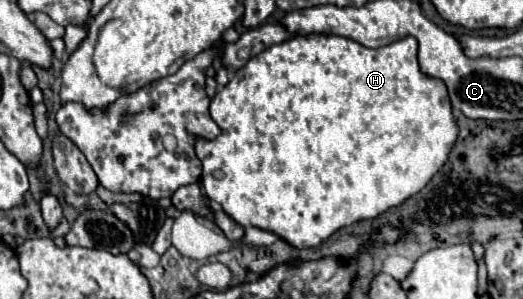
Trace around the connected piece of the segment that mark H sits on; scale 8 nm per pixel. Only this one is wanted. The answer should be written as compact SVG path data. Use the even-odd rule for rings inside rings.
M306 35L306 37L292 37L280 45L272 45L252 57L242 69L234 73L226 87L222 87L210 105L210 115L220 127L220 135L212 141L198 139L196 141L196 155L202 161L202 187L210 201L218 203L236 223L242 227L258 227L268 233L276 233L282 241L296 249L308 249L320 245L332 233L342 227L348 227L362 219L372 219L384 213L390 207L400 205L408 197L416 195L448 161L448 153L456 143L458 125L452 115L452 103L446 91L444 81L428 77L420 71L416 59L416 39L404 37L386 47L368 49L352 39L338 37L338 35Z

